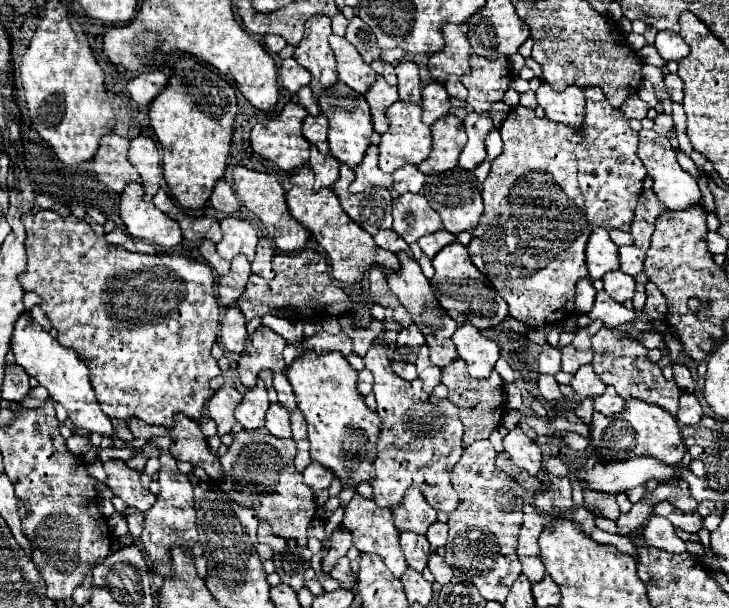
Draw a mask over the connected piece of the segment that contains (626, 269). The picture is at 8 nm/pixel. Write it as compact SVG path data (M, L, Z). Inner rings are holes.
M622 246L620 248L620 270L624 274L636 276L644 268L644 256L646 256L644 250L636 246Z

